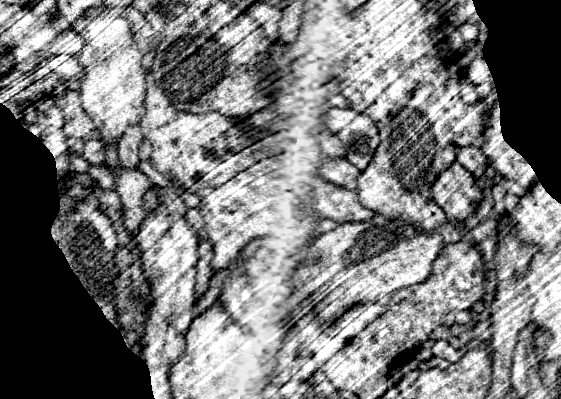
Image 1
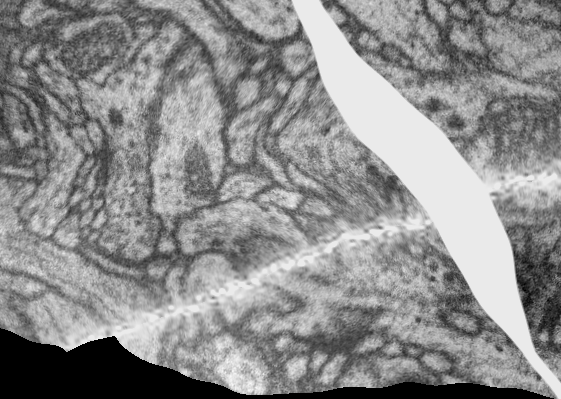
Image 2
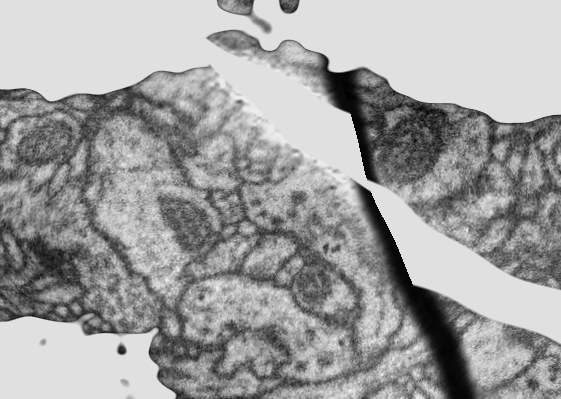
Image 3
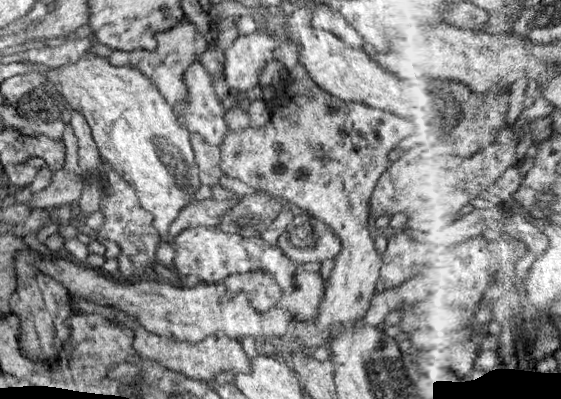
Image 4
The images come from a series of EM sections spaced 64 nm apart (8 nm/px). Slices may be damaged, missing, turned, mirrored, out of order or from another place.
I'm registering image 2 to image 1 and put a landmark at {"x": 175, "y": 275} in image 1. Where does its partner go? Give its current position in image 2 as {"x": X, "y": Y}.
{"x": 372, "y": 4}

